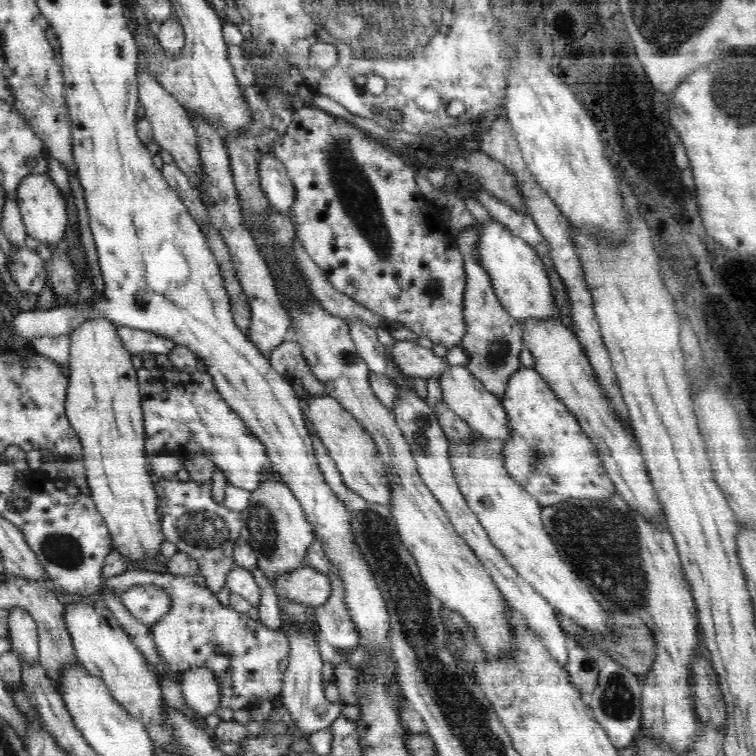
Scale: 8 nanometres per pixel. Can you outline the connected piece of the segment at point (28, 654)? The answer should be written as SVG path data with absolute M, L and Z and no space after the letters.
M23 608L8 609L9 640L16 653L20 655L21 663L34 666L39 662L39 642L37 624Z

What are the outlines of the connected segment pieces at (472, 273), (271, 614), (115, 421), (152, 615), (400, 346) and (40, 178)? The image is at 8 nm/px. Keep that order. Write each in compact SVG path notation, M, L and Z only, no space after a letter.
M480 221L463 230L455 239L455 246L464 261L466 288L463 294L463 315L466 330L458 346L467 355L465 365L469 372L492 394L504 396L512 374L521 367L520 354L524 344L524 329L512 318L500 304L492 279L478 261L476 242L480 238Z
M257 566L249 569L249 571L261 590L260 602L257 606L259 621L271 629L281 628L281 612L273 587L269 585L264 573Z
M96 316L88 318L78 330L69 335L70 379L65 414L72 430L81 441L84 452L82 461L87 485L91 490L89 496L110 531L112 549L129 562L129 569L134 569L136 564L154 561L165 538L161 514L158 512L159 496L155 489L155 477L148 468L148 456L145 453L145 416L142 396L139 394L137 370L130 360L131 354L123 348L116 329L116 323Z
M156 585L133 586L120 594L120 600L140 622L151 626L172 606L170 594Z
M396 340L387 348L406 377L424 381L440 379L451 366L446 356L438 357L432 349L421 347L417 342Z
M36 174L28 176L18 185L16 194L17 203L24 221L27 236L45 243L46 245L59 244L66 236L67 216L66 198L48 175Z

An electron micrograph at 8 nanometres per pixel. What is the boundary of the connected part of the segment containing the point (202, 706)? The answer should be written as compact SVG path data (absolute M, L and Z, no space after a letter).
M208 665L188 669L179 676L182 694L188 706L199 716L206 717L220 707L220 683Z

